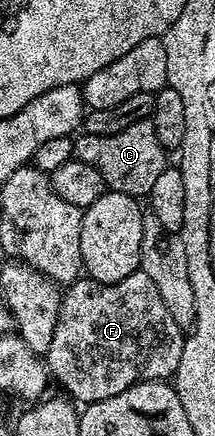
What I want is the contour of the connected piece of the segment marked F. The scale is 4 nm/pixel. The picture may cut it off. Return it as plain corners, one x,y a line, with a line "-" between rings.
141,269
118,282
94,282
82,276
64,287
47,365
56,385
74,403
98,402
127,392
136,382
172,379
186,337
163,305
159,288

